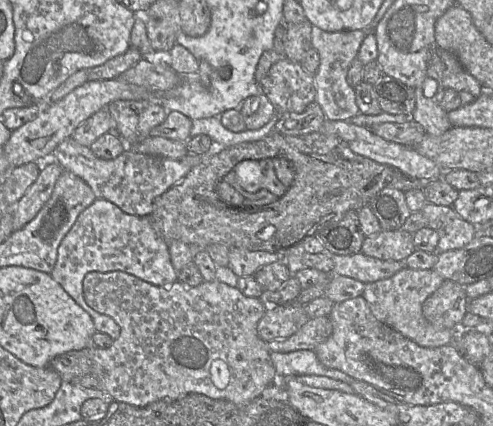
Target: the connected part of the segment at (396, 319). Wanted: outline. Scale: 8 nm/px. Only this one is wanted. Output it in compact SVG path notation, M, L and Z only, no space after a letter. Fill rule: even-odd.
M405 266L390 278L366 283L363 297L372 314L382 323L390 326L422 347L435 348L453 344L458 328L437 328L423 315L424 301L444 282L444 278L432 269L412 269Z

